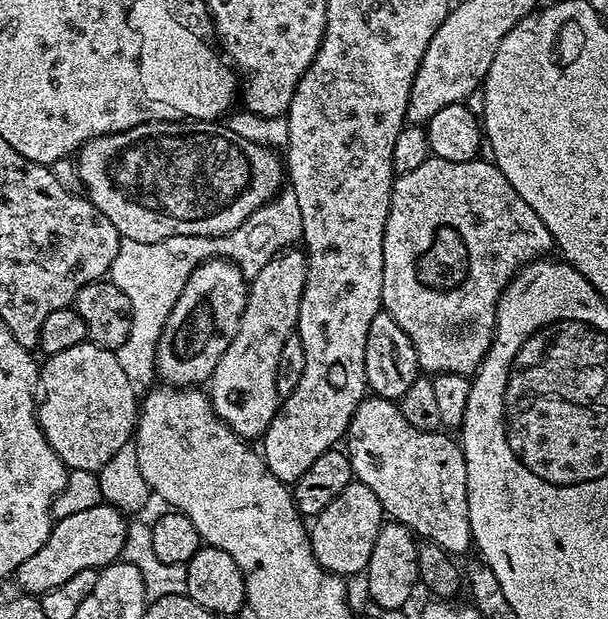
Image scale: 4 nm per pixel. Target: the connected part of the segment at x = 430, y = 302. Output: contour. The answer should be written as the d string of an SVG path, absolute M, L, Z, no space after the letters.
M430 155L417 170L409 170L404 176L396 175L395 185L391 187L391 205L389 206L389 218L385 222L385 238L383 239L383 281L381 282L381 294L383 295L382 311L388 312L409 334L409 342L413 342L413 350L417 350L420 369L427 374L440 372L452 372L462 376L471 376L479 371L483 365L483 359L487 357L487 351L491 349L491 342L495 338L495 311L499 305L499 296L506 290L507 284L520 268L533 260L546 257L547 251L552 251L553 241L545 222L533 214L533 206L509 186L509 178L501 174L501 170L495 163L487 158L476 158L469 162L445 162L445 158L437 158Z

